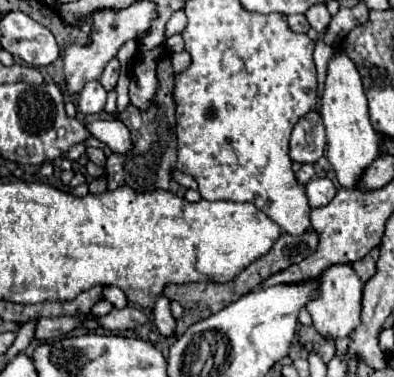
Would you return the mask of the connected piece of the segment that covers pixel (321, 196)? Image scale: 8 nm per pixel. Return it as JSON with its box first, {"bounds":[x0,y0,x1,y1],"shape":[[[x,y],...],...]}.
{"bounds":[307,177,337,209],"shape":[[[317,177],[307,183],[307,197],[309,197],[309,205],[313,209],[325,207],[335,197],[335,193],[337,193],[337,189],[335,189],[333,181],[327,177]]]}

